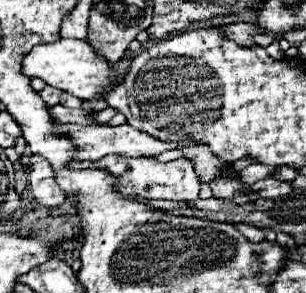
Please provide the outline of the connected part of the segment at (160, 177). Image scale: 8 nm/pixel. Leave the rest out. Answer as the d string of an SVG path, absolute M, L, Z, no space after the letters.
M107 156L97 162L73 162L75 168L107 168L117 176L117 190L123 194L133 194L139 198L157 198L157 200L185 200L193 202L199 198L199 178L193 170L193 164L187 158L177 158L173 162L159 162L155 158L123 158Z

